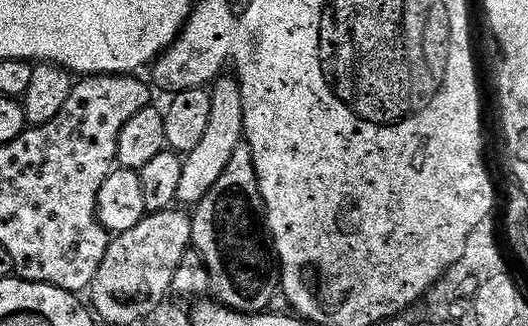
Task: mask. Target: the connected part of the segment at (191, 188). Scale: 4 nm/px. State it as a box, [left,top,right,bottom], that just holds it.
[178,78,245,206]

